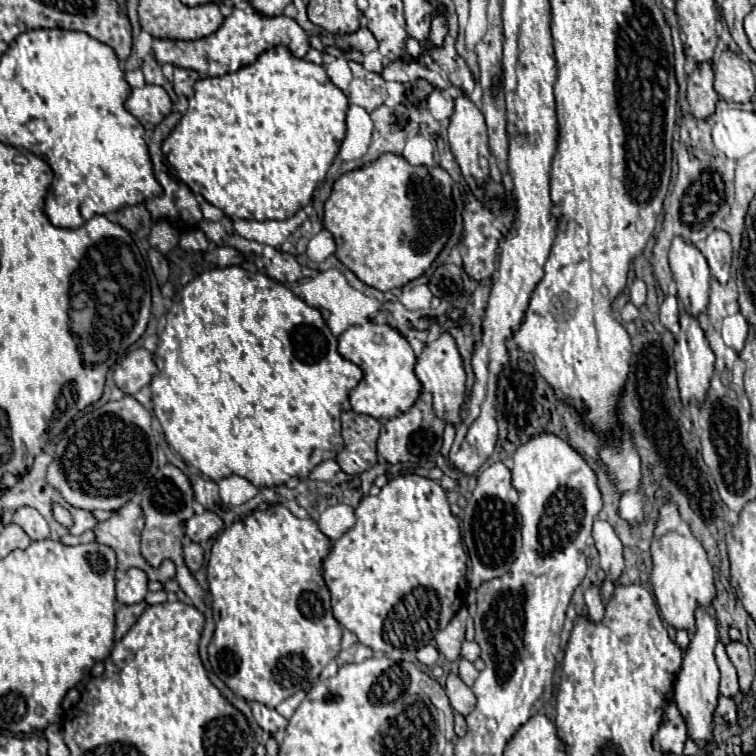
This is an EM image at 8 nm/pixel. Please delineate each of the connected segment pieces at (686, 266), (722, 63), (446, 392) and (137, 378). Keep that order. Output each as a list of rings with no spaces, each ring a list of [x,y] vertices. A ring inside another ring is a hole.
[[[675,237],[669,251],[669,265],[679,289],[681,309],[695,319],[707,313],[711,275],[703,253],[695,245],[687,245]]]
[[[723,51],[715,65],[715,91],[727,103],[751,101],[755,93],[755,77],[749,63],[733,51]]]
[[[443,333],[435,343],[425,345],[421,357],[417,359],[415,373],[419,381],[423,383],[423,387],[433,395],[433,411],[439,415],[439,419],[451,425],[461,423],[461,411],[463,411],[465,391],[467,391],[465,389],[465,369],[463,369],[461,355],[455,347],[455,341],[451,339],[449,333]]]
[[[137,347],[121,359],[117,369],[113,371],[113,379],[123,393],[135,395],[141,387],[151,383],[155,373],[157,365],[153,361],[153,353],[145,347]]]

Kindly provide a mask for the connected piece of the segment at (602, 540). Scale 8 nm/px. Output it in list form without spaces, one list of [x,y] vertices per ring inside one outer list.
[[[595,519],[593,525],[593,541],[601,555],[601,569],[605,571],[605,577],[613,583],[619,581],[619,575],[623,571],[623,547],[619,537],[615,535],[613,527],[607,521]]]

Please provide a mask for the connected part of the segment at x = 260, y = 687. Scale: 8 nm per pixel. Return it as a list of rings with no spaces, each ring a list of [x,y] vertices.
[[[281,503],[237,519],[215,539],[207,563],[213,619],[217,623],[209,643],[209,663],[213,673],[239,697],[277,707],[297,691],[307,691],[317,681],[321,669],[337,657],[343,627],[331,613],[329,589],[323,579],[323,559],[329,555],[329,549],[331,539],[319,531],[311,517],[299,519]]]

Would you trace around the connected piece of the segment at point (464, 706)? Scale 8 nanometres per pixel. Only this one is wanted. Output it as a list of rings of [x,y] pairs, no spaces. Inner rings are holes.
[[[453,673],[447,675],[445,689],[447,689],[447,697],[451,701],[451,707],[457,713],[467,717],[475,709],[475,695],[473,695],[471,687],[467,687],[457,675],[453,675]]]

